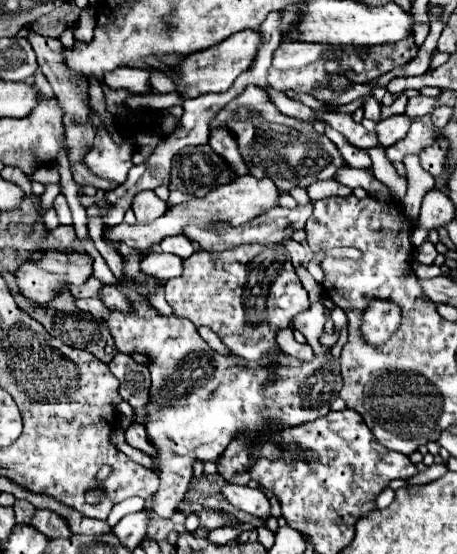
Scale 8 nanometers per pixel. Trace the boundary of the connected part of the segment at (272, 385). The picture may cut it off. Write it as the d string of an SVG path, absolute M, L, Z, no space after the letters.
M122 286L122 294L126 294L126 298L130 298L130 310L128 312L122 312L122 310L112 310L112 308L108 308L108 306L104 306L102 304L102 298L92 298L92 300L78 300L78 306L86 312L86 314L90 314L96 322L100 322L104 328L108 328L110 330L110 334L112 334L112 338L114 338L114 342L116 342L116 348L118 348L118 352L124 352L124 354L142 354L142 356L146 356L148 358L148 370L150 370L150 374L152 374L152 386L150 386L150 400L148 400L148 404L146 404L146 422L144 422L144 428L146 428L146 436L148 436L148 440L150 440L150 444L154 444L154 448L156 448L156 458L154 458L154 470L156 470L156 474L158 474L158 480L160 480L160 486L158 486L158 490L154 492L154 502L152 502L152 512L156 512L160 518L170 518L172 516L172 512L176 512L176 506L178 506L178 502L182 502L182 498L184 498L184 492L186 492L186 484L192 480L192 466L194 466L194 462L202 462L202 464L206 464L206 462L218 462L220 458L222 458L222 454L224 454L224 450L228 448L228 444L232 442L232 440L236 440L236 438L240 438L240 436L244 436L244 434L252 434L258 442L262 442L262 440L266 440L268 436L270 436L270 432L272 430L280 430L280 428L292 428L292 426L298 426L298 424L304 424L304 422L312 422L312 420L316 420L316 418L322 418L322 416L326 416L328 412L330 412L330 404L332 404L332 400L336 398L336 378L340 376L340 362L328 352L326 354L326 358L324 358L324 354L322 356L314 356L312 360L298 360L298 358L292 358L292 356L288 356L288 354L282 354L282 358L266 358L266 362L252 362L252 364L248 364L248 360L244 360L244 358L240 358L240 356L236 356L236 354L218 354L218 352L214 352L200 336L198 336L198 332L196 332L196 326L194 324L190 324L190 322L186 322L186 318L178 318L178 316L174 316L174 314L170 314L170 316L162 316L146 298L142 298L142 296L138 296L134 290L126 290L126 286Z

